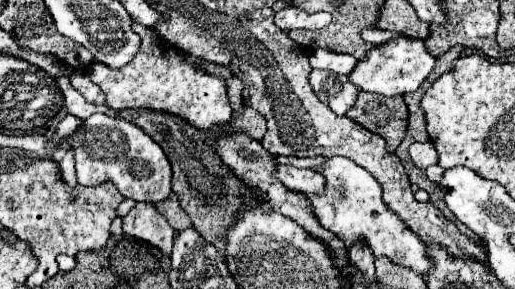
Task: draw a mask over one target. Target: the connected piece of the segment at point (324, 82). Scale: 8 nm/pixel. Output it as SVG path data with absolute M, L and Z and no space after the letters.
M312 70L310 84L318 100L340 116L354 106L360 92L360 88L354 86L348 76L340 76L332 70Z

